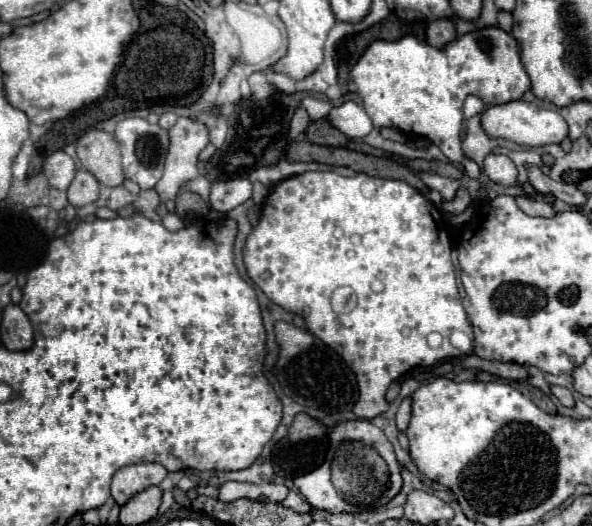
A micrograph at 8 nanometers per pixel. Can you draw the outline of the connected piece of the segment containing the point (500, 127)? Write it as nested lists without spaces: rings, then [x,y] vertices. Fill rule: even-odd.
[[[514,100],[508,104],[488,106],[482,114],[482,128],[496,138],[506,138],[522,146],[544,146],[544,144],[560,144],[568,136],[568,124],[556,110],[538,108],[536,104]]]

